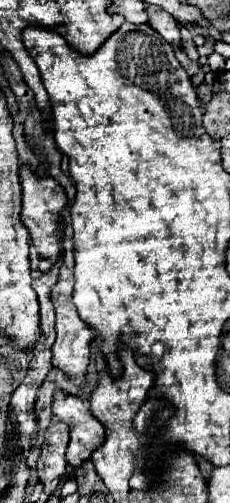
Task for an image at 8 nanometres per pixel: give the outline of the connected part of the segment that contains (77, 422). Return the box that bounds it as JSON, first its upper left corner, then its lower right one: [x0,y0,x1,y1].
[52,392,104,468]

